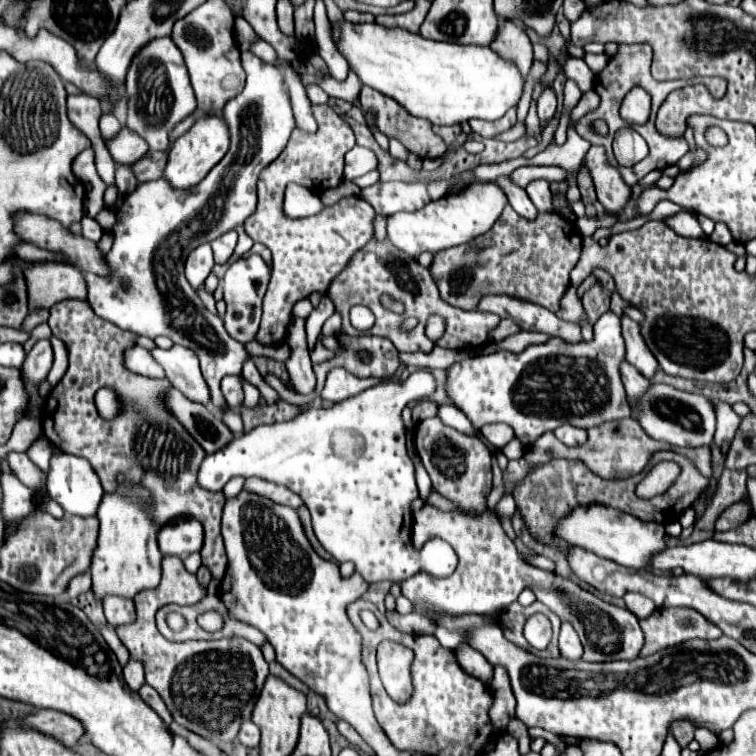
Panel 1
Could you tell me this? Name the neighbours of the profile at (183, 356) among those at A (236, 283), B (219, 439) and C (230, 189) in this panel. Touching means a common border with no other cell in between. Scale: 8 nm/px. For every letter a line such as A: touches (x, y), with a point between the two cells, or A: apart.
A: apart
B: touches (189, 398)
C: touches (200, 368)

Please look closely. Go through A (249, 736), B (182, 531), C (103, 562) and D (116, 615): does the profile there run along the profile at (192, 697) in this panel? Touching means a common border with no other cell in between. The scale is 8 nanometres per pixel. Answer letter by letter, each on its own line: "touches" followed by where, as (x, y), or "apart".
A: touches (239, 728)
B: touches (173, 555)
C: touches (159, 581)
D: touches (135, 614)

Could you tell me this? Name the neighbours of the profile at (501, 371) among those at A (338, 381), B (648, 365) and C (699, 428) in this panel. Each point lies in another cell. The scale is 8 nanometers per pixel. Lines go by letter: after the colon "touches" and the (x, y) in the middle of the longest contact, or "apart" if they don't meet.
A: apart
B: touches (622, 337)
C: touches (629, 407)

